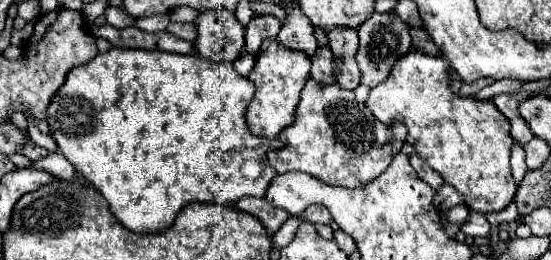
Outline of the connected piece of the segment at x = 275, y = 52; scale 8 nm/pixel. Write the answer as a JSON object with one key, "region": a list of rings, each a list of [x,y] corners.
{"region":[[[265,40],[259,54],[257,54],[257,64],[247,76],[255,84],[255,96],[251,104],[247,106],[247,126],[251,134],[255,136],[265,136],[265,138],[277,138],[283,128],[287,128],[293,122],[295,108],[301,98],[301,90],[305,86],[305,80],[309,76],[311,62],[303,52],[289,50],[285,48],[279,40]]]}

